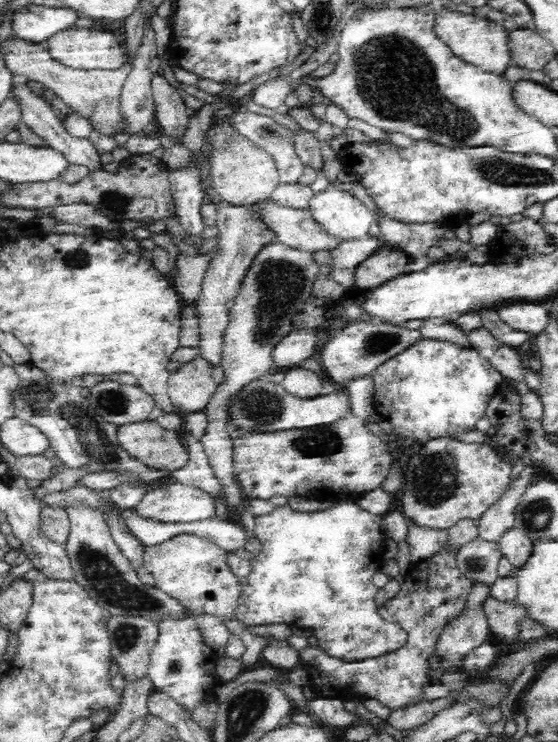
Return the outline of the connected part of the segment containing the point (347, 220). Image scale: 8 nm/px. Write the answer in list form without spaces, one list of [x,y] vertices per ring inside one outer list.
[[[332,186],[313,194],[309,209],[321,228],[342,241],[362,238],[376,220],[360,199]]]

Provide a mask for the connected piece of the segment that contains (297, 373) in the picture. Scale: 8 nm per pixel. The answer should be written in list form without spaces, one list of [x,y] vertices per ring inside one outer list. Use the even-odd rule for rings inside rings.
[[[292,367],[283,370],[286,375],[282,385],[284,389],[297,398],[315,398],[319,395],[328,395],[338,392],[338,386],[333,382],[323,384],[321,376],[310,370],[300,367]]]

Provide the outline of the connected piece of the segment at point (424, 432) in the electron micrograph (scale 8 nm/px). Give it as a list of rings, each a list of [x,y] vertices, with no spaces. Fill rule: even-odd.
[[[425,338],[386,360],[371,375],[375,387],[375,413],[382,421],[394,425],[394,434],[412,438],[420,444],[476,430],[476,422],[485,417],[490,398],[504,380],[472,347]]]

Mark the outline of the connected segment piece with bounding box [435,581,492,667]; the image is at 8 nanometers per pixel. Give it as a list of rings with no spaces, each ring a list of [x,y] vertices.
[[[472,582],[470,594],[465,598],[464,610],[446,625],[435,648],[439,660],[445,666],[461,663],[470,650],[492,639],[488,617],[482,607],[482,602],[490,595],[490,584]]]

